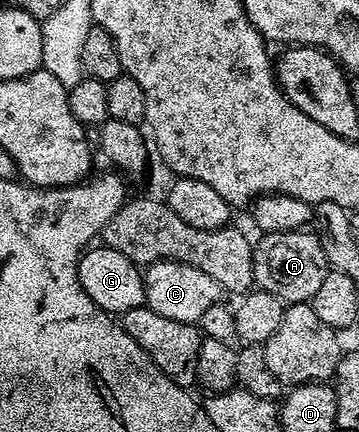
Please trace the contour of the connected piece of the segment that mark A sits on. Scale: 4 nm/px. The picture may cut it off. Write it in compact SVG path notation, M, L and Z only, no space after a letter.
M295 229L292 232L268 232L262 239L263 245L254 249L254 283L287 304L297 304L315 296L329 271L318 235L309 230Z

